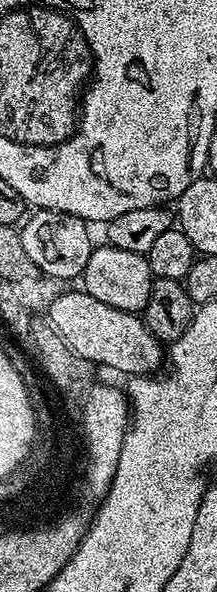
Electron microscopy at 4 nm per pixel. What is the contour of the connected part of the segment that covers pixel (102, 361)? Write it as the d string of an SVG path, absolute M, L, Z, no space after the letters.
M64 290L49 307L49 324L77 355L100 369L127 372L128 377L150 376L162 369L159 367L163 360L165 364L164 345L147 329L142 315L105 306L85 290L78 291Z

